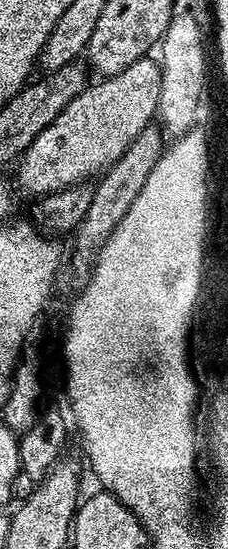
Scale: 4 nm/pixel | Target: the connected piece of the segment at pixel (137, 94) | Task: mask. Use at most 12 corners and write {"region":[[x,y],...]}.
{"region":[[150,55],[102,77],[17,162],[49,195],[105,173],[158,113]]}

